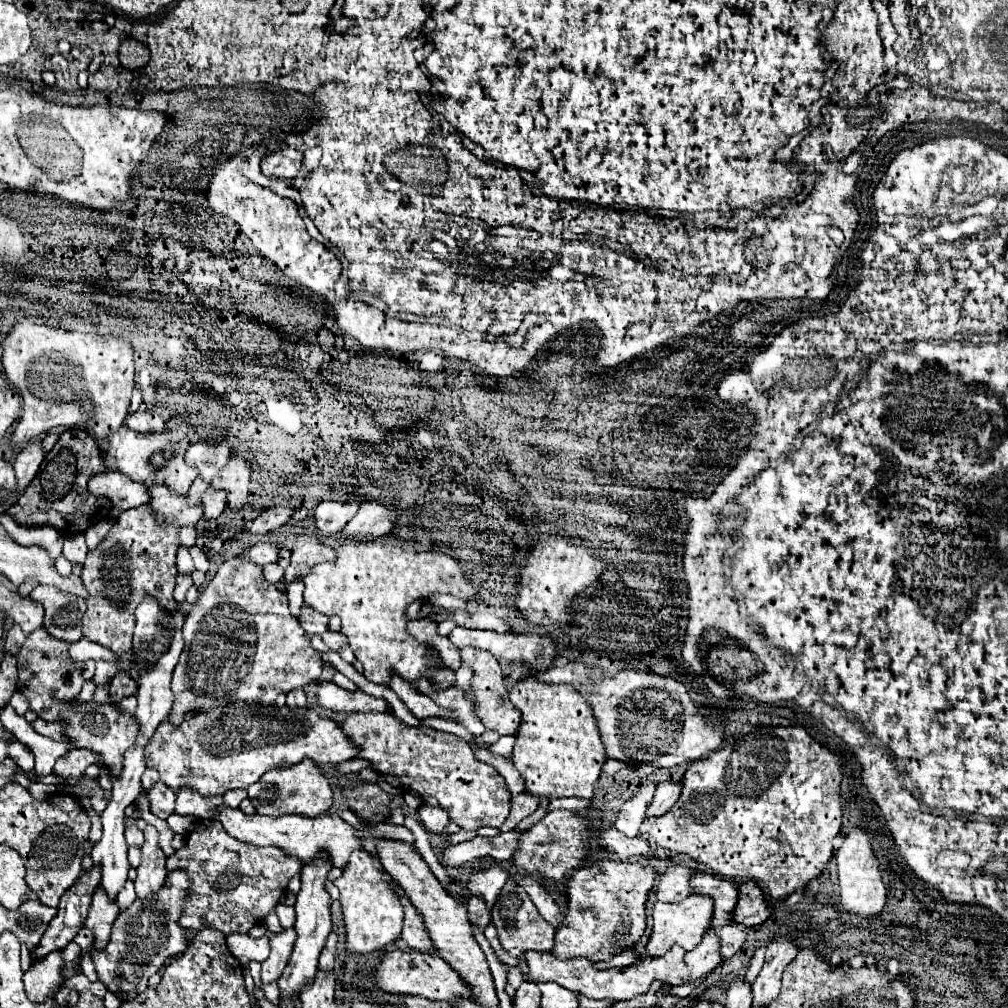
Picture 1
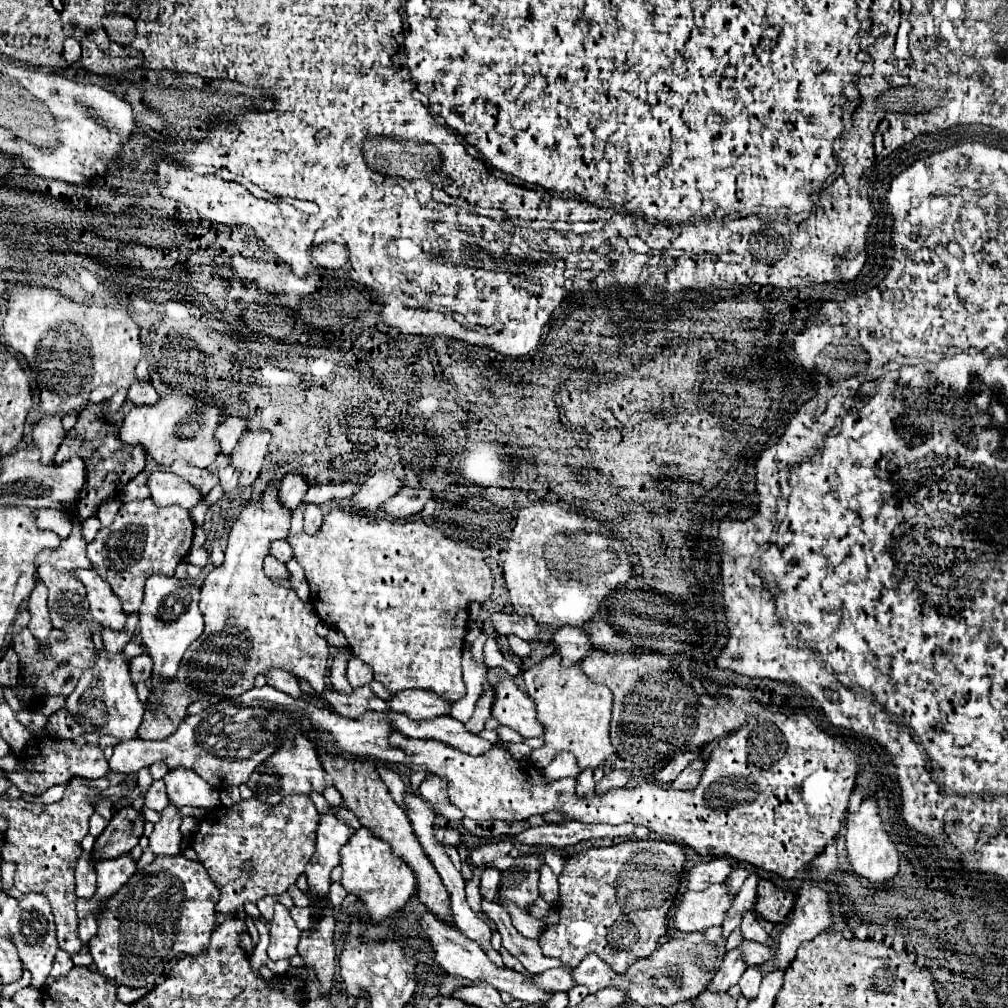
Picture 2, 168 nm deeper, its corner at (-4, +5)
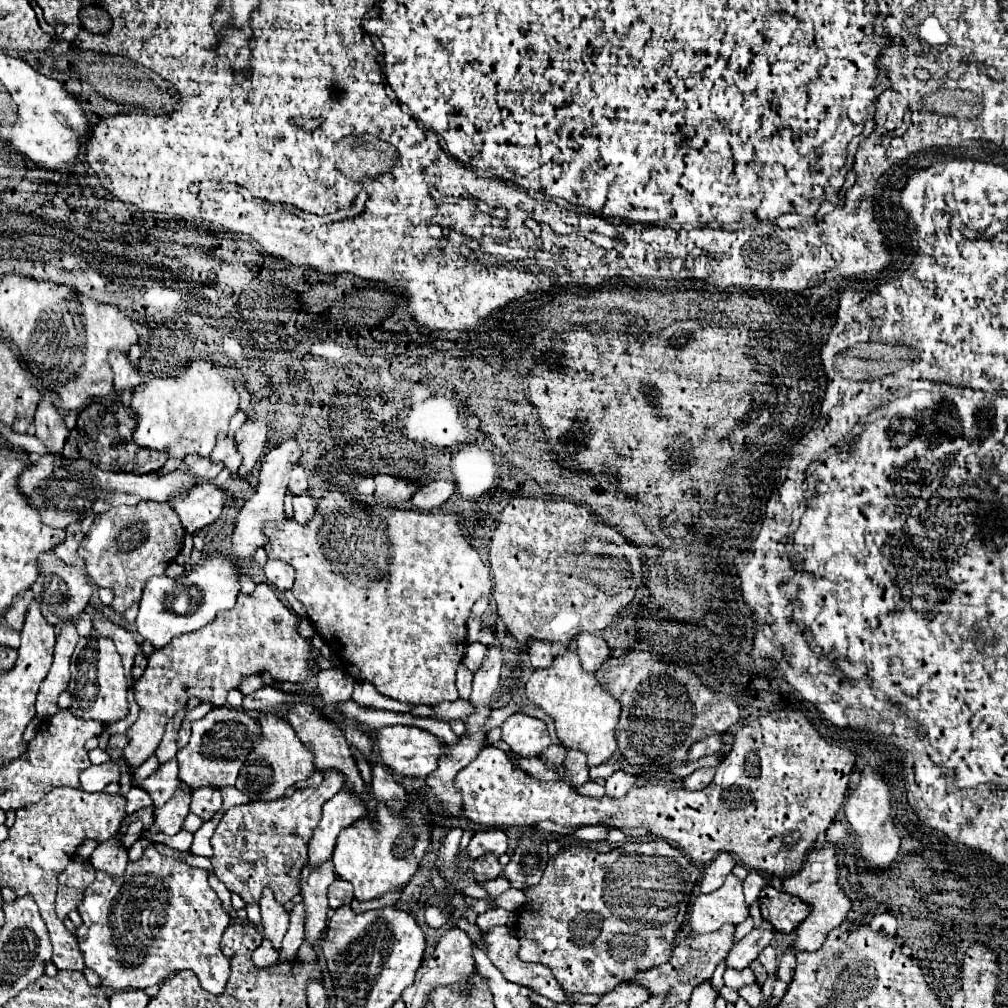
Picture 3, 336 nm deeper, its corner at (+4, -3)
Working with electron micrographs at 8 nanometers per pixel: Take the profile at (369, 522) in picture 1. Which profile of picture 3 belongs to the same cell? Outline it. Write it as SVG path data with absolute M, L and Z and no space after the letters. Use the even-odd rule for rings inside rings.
M431 481L411 497L411 507L429 511L445 503L451 497L451 493L453 493L453 481Z

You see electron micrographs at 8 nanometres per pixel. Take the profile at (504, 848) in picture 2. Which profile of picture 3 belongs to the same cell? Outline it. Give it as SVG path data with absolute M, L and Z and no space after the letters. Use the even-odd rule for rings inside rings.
M489 829L489 831L475 833L467 847L467 853L471 859L477 859L487 853L493 853L495 857L499 857L505 851L507 851L507 835L501 829Z

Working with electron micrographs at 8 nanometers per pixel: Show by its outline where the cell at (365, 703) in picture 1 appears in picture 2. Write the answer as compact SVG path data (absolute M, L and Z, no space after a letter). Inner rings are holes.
M415 689L415 691L401 691L397 693L387 705L395 711L405 713L411 719L433 719L451 713L451 701L439 697L437 693Z

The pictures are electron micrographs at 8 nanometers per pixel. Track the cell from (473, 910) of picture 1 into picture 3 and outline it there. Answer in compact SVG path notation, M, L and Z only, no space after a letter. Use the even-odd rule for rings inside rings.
M483 855L475 861L475 867L473 867L473 873L475 873L475 881L479 885L483 885L485 881L491 881L491 879L497 879L499 873L503 871L503 865L497 861L497 857L493 855Z

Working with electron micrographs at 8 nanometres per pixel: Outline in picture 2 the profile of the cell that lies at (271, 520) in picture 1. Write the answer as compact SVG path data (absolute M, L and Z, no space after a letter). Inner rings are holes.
M291 471L283 477L281 481L281 501L285 501L287 509L295 509L301 501L303 495L307 493L309 483L301 471Z

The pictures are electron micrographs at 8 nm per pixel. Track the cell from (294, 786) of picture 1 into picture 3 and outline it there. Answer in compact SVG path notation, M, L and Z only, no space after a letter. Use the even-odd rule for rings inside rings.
M261 715L261 733L263 737L255 741L253 751L249 753L235 787L245 793L251 801L275 801L285 795L289 787L293 787L297 781L305 781L313 775L313 755L305 749L305 745L299 741L299 737L293 733L293 727L277 719L273 715Z

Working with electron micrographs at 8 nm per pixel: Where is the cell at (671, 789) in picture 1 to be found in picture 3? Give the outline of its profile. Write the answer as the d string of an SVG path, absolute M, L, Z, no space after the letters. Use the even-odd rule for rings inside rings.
M701 767L701 769L693 771L691 775L687 775L681 785L683 785L683 789L689 789L689 791L701 791L709 785L709 781L713 779L713 773L715 773L713 767L709 767L709 769Z

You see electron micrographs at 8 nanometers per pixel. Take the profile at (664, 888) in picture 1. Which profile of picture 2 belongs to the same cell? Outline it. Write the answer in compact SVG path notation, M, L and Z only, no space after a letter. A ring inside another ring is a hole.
M713 859L707 863L699 863L691 867L691 871L685 873L687 879L687 889L691 891L703 891L713 883L723 883L731 873L731 863L729 859Z

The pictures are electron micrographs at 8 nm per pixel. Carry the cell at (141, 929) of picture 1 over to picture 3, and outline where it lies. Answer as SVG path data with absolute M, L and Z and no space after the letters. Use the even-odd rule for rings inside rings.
M147 847L139 861L129 861L127 871L121 877L97 873L77 911L83 917L83 925L77 929L79 949L85 965L99 975L105 987L115 991L145 989L151 985L161 985L161 981L173 971L191 969L199 977L203 989L217 995L223 993L229 977L229 961L221 953L219 941L231 917L221 909L219 897L209 887L205 869L189 867L175 857L165 857L157 849Z

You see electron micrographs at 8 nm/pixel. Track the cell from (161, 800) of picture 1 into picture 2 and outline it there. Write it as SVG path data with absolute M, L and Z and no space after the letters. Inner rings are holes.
M153 781L153 785L147 789L147 793L143 797L143 805L153 811L161 811L165 805L169 805L163 781Z

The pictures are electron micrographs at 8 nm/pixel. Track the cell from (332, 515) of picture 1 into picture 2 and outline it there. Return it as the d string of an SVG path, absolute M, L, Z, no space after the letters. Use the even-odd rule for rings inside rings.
M379 469L363 483L361 491L355 495L355 499L353 499L355 509L377 511L379 505L385 503L389 497L397 495L401 487L405 487L405 479L403 477L395 475L393 471Z

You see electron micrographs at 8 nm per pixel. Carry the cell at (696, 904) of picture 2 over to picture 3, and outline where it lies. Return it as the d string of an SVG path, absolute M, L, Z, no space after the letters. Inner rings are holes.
M729 875L717 891L709 895L697 895L689 911L689 929L693 935L711 933L721 929L725 923L739 924L748 916L749 909L741 881Z

